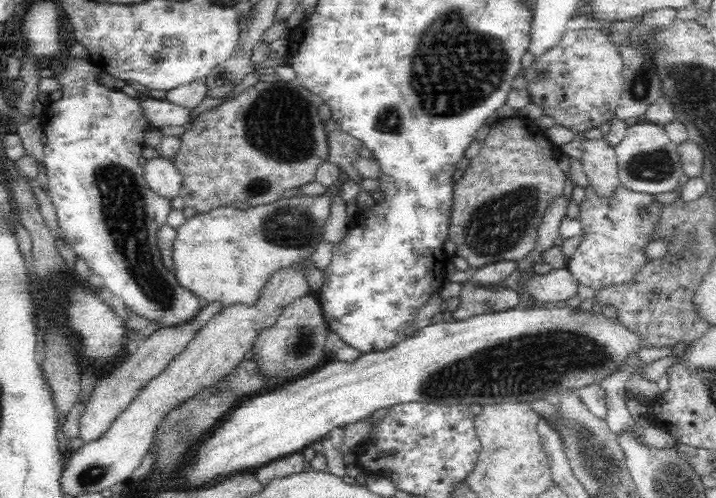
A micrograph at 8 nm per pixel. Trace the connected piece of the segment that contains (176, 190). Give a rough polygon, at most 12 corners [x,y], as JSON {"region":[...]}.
{"region":[[148,159],[143,177],[158,196],[180,194],[182,175],[170,159]]}

